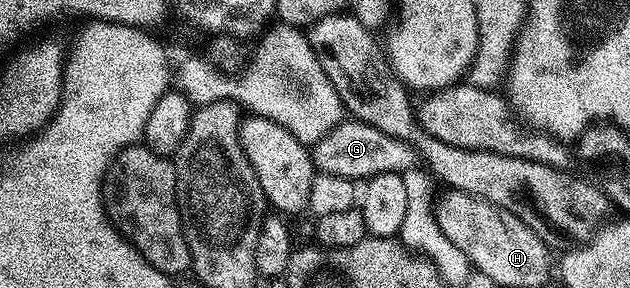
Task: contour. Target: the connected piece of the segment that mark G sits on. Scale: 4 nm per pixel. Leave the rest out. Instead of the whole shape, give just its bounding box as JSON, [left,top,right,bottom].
[313,120,417,180]

